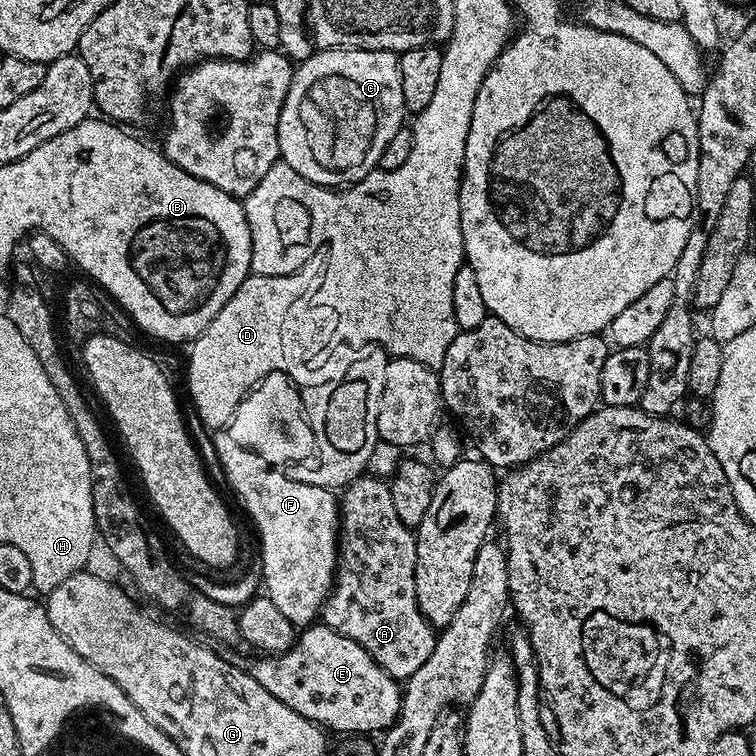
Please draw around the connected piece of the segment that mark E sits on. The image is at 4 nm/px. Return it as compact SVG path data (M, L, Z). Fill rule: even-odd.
M313 622L303 629L295 637L293 644L285 652L279 654L264 654L252 665L247 665L247 672L278 702L290 706L302 718L313 720L321 728L332 732L376 732L383 733L394 723L400 713L400 699L402 697L401 681L396 680L354 638L346 638L344 634L338 634L330 630L322 622Z

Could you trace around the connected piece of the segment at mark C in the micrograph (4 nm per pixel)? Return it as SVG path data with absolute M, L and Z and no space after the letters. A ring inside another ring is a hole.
M326 48L313 51L310 58L299 61L292 73L292 85L286 94L278 122L280 160L298 170L302 178L324 188L343 189L377 171L382 150L405 123L402 98L402 74L395 52L375 52L357 48Z

